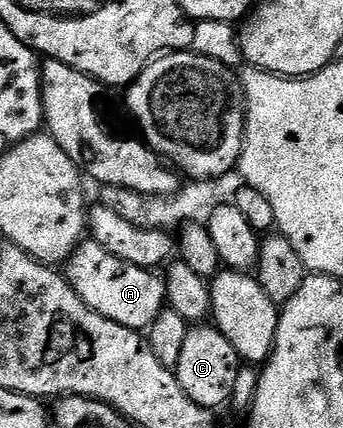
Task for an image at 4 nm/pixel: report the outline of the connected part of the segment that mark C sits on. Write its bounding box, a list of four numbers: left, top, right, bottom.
[176,322,240,410]

